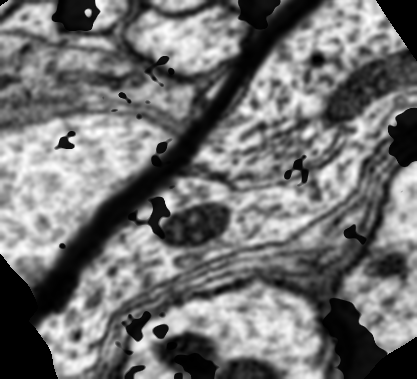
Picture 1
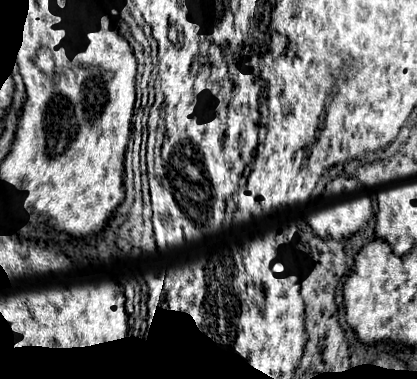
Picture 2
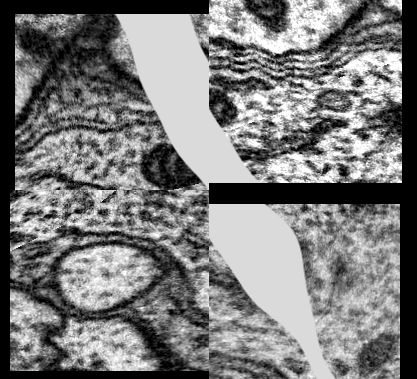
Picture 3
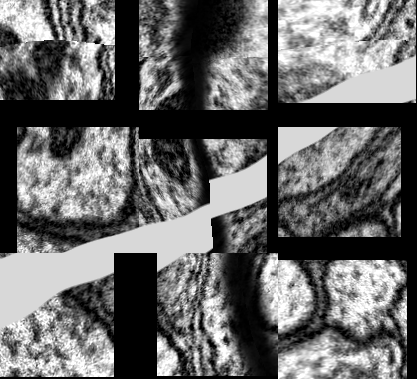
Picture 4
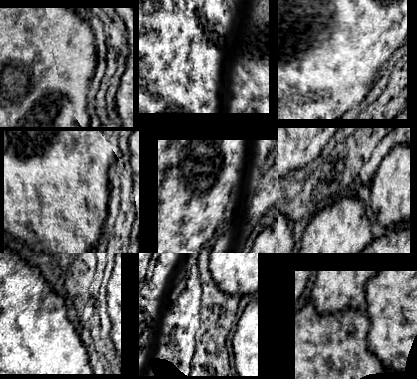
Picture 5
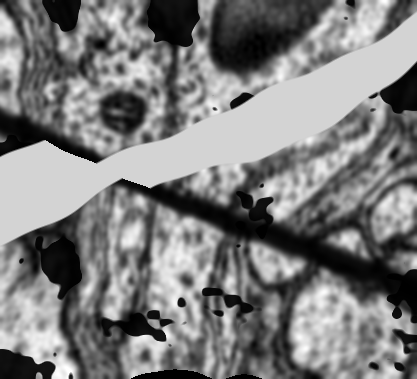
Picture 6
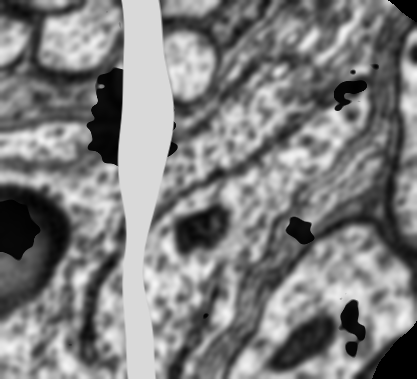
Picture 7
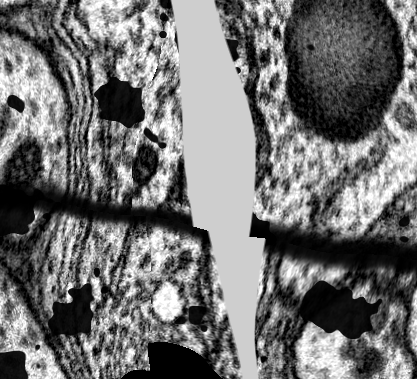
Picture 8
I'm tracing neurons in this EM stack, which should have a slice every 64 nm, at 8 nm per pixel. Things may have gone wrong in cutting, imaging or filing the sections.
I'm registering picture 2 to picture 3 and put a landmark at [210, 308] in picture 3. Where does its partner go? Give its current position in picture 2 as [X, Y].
[363, 114]

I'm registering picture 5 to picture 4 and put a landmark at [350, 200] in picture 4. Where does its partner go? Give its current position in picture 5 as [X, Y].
[334, 172]

